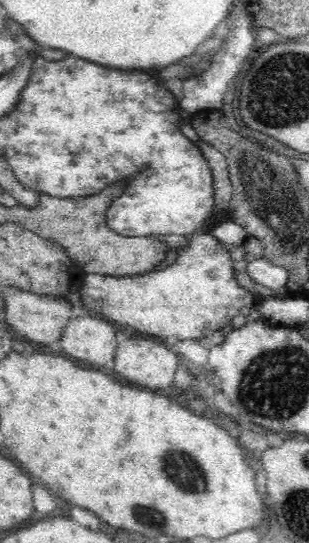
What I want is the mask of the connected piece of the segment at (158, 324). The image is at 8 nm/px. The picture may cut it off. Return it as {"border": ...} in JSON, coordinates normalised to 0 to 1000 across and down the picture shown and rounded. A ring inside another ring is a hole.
{"border":[[[686,420],[647,424],[608,438],[608,453],[573,457],[570,481],[528,495],[524,501],[460,503],[460,508],[372,510],[330,503],[275,503],[265,529],[256,534],[269,547],[269,560],[311,578],[330,578],[330,586],[356,593],[382,593],[395,600],[453,608],[460,615],[518,619],[518,622],[576,622],[576,626],[647,626],[660,619],[680,619],[699,608],[715,608],[731,597],[748,597],[751,586],[777,578],[777,569],[799,564],[819,567],[838,552],[828,541],[777,527],[757,510],[757,490],[744,466],[715,446],[706,446],[683,429]]]}

